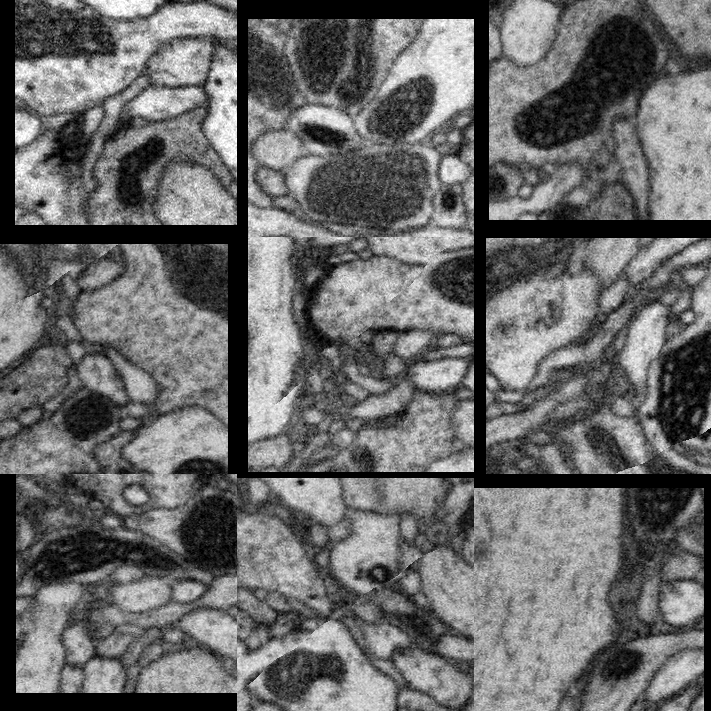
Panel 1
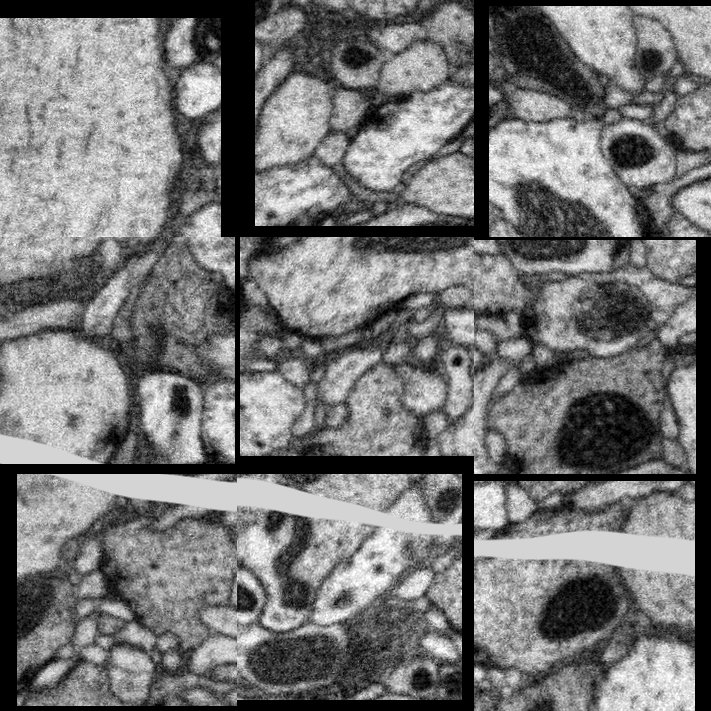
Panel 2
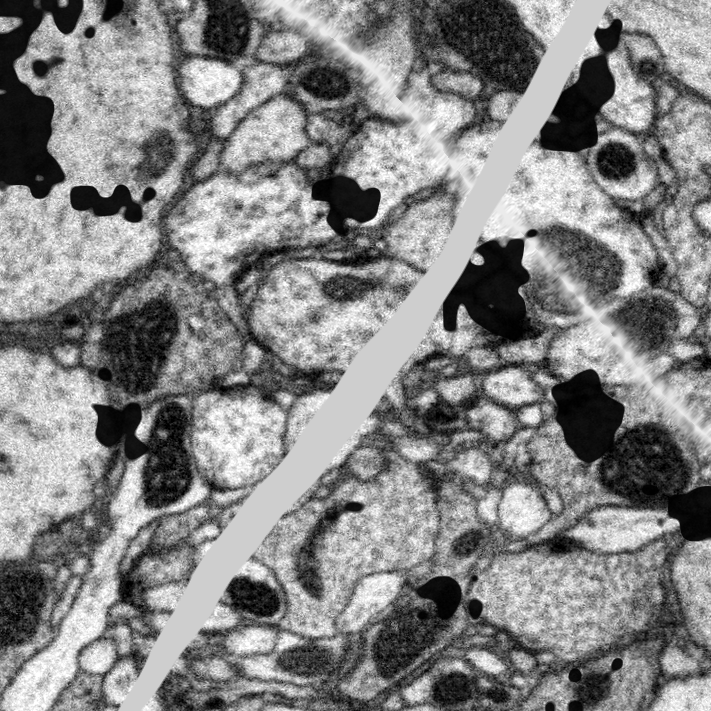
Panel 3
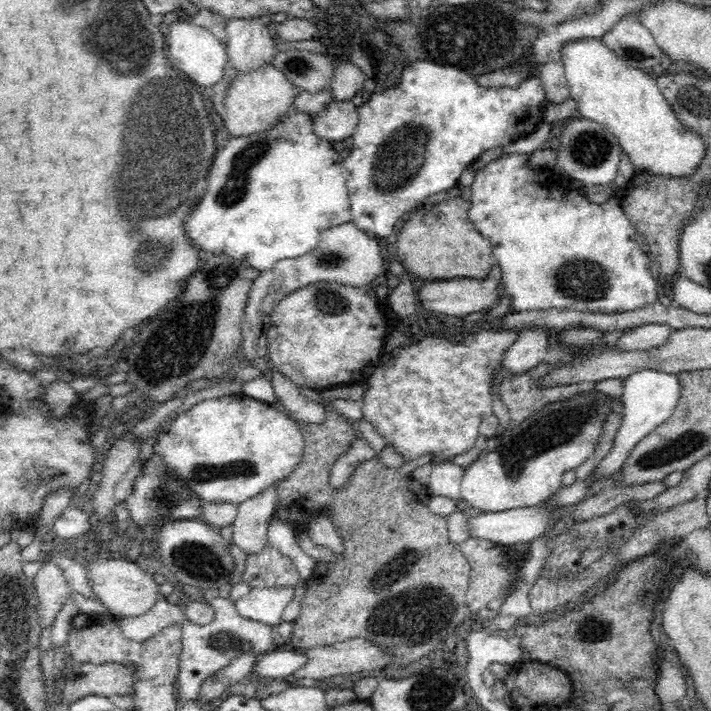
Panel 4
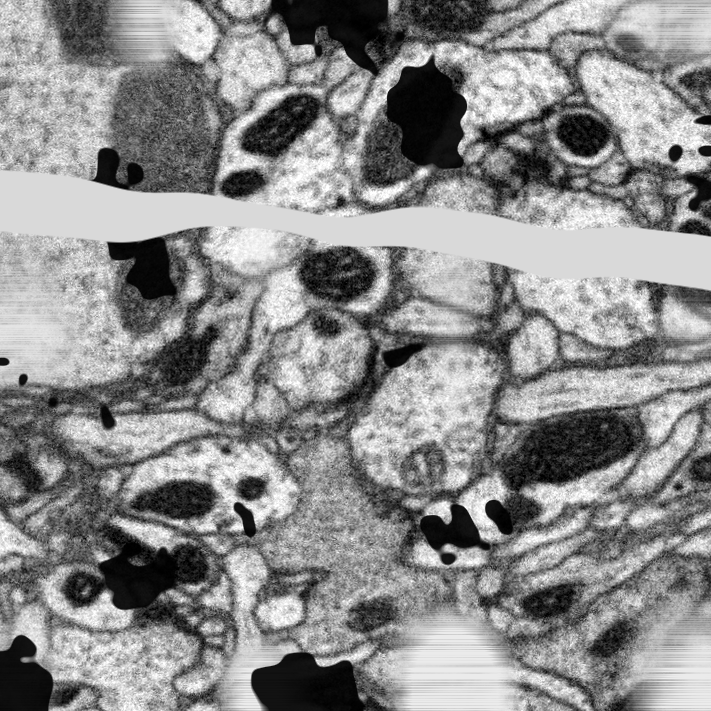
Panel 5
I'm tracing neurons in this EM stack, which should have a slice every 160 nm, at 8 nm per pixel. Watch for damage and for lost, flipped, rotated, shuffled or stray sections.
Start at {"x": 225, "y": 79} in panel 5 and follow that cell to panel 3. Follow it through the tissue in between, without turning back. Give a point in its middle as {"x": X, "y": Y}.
{"x": 274, "y": 133}

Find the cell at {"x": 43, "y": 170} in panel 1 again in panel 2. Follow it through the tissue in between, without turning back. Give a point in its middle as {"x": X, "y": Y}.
{"x": 422, "y": 393}

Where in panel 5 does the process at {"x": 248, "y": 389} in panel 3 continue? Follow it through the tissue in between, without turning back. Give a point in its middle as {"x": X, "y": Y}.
{"x": 217, "y": 487}

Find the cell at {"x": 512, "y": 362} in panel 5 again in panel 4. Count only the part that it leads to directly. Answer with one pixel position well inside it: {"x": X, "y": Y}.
{"x": 531, "y": 350}

